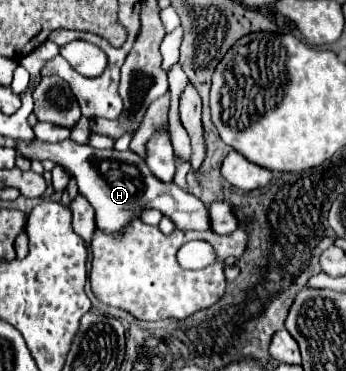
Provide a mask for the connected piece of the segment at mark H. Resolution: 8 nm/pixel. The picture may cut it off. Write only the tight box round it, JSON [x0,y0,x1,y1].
[17,139,211,233]

